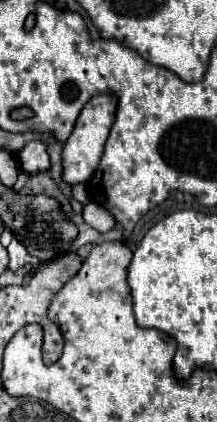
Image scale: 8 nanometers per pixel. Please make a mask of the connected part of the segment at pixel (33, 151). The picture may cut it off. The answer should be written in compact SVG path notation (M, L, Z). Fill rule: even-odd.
M31 141L27 143L19 153L17 153L17 161L23 173L27 175L37 175L37 173L45 173L49 169L49 155L45 151L45 145L39 141Z

